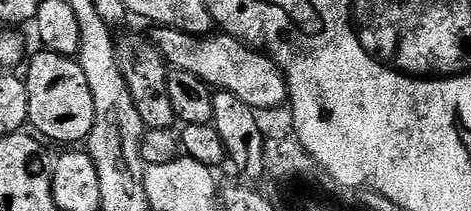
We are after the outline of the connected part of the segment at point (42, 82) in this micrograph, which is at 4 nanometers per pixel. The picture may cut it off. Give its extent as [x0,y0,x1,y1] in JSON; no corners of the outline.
[26,49,96,143]

